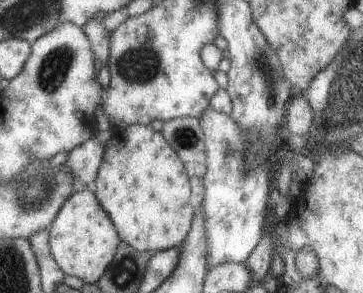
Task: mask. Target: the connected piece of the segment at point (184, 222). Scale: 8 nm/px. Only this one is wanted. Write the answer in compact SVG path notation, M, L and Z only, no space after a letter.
M128 125L113 133L104 145L103 161L92 186L96 198L110 215L120 239L138 252L153 255L179 246L188 236L194 216L190 177L181 158L151 125Z

